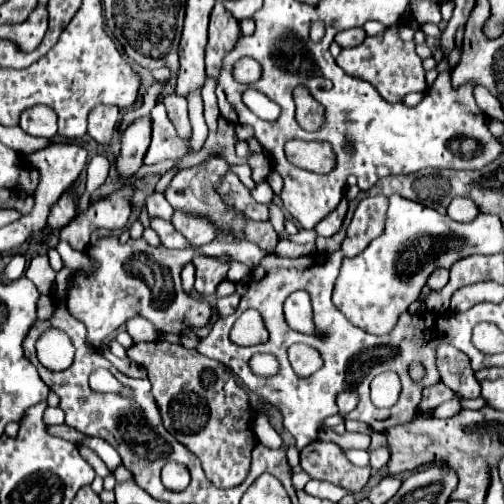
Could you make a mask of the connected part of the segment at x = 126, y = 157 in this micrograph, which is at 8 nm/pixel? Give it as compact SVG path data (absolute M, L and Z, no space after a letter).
M150 115L136 119L122 135L122 149L116 161L120 179L132 177L140 167L150 145Z

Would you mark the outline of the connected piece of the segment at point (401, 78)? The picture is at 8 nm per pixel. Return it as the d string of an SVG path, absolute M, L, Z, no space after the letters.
M392 25L374 37L366 37L360 45L350 47L350 49L342 49L340 55L336 57L338 67L342 67L352 77L358 77L358 79L372 83L388 103L398 103L412 91L418 91L418 93L426 91L422 59L414 51L416 43L402 41L396 27L398 25Z

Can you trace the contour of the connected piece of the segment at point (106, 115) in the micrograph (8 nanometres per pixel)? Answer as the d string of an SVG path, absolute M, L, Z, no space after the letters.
M98 105L88 117L88 133L94 141L110 141L120 123L120 109L114 105Z

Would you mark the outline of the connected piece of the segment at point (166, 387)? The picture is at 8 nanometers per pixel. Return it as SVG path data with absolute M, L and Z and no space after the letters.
M160 339L152 343L134 343L126 353L134 363L148 369L152 395L158 403L166 431L200 459L206 477L220 489L244 483L252 461L250 453L256 445L250 427L252 405L248 391L238 385L238 379L226 365L202 357L196 349L186 349Z

